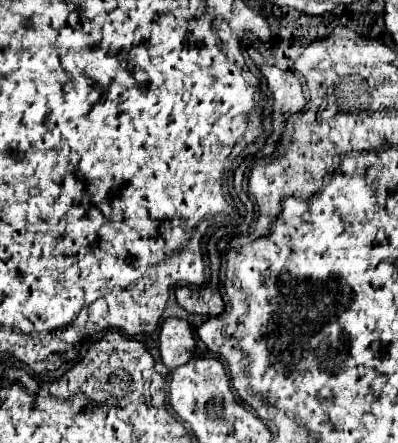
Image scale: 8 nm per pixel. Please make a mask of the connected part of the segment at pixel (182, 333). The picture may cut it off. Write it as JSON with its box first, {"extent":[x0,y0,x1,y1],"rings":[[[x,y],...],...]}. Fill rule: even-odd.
{"extent":[160,318,196,370],"rings":[[[166,318],[160,326],[160,356],[166,368],[174,370],[186,364],[196,348],[190,324],[180,318]]]}

